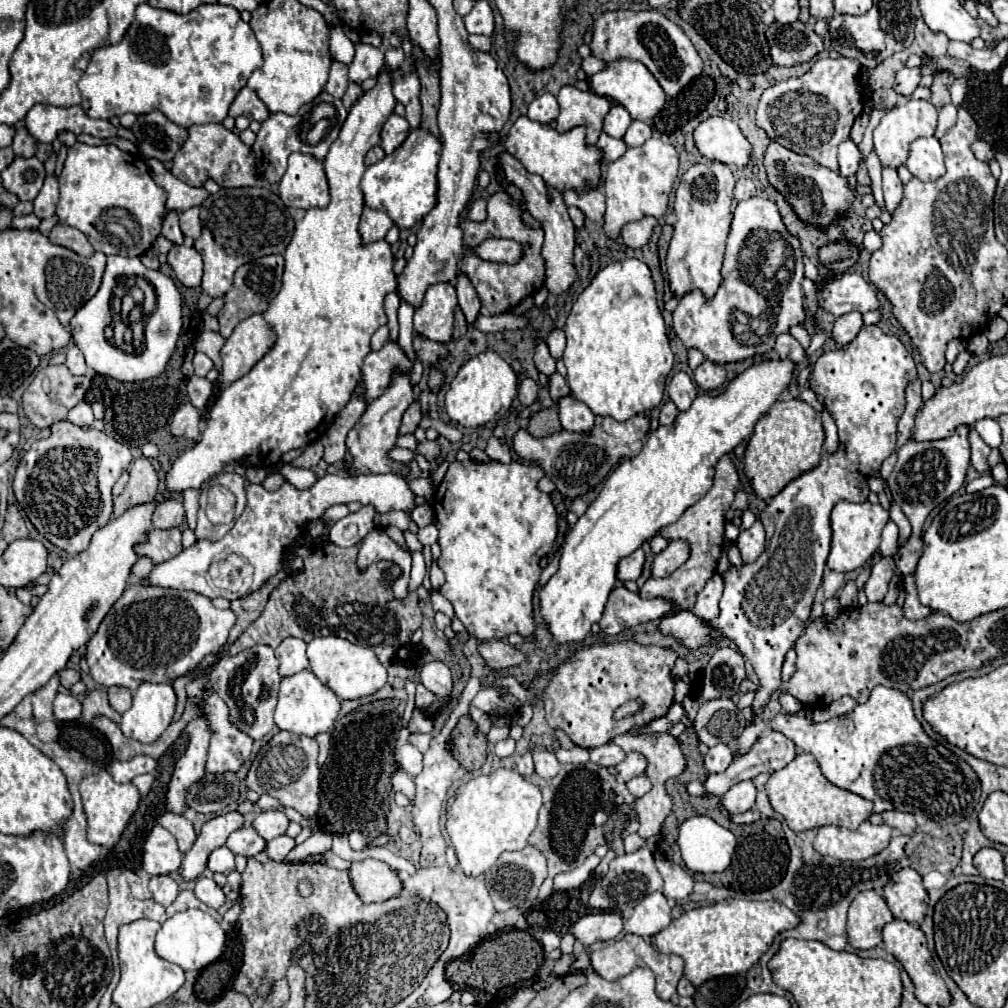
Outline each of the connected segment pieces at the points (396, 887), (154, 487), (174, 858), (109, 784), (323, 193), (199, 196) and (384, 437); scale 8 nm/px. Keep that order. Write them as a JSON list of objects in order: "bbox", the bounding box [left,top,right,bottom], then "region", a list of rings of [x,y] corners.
[{"bbox":[350,858,404,902],"region":[[[372,858],[354,862],[350,868],[350,876],[354,882],[354,890],[358,892],[362,902],[384,902],[392,896],[398,896],[404,888],[396,870]]]},{"bbox":[114,458,158,516],"region":[[[136,458],[132,460],[130,468],[130,480],[124,488],[124,492],[114,498],[114,516],[122,516],[128,508],[154,500],[158,492],[158,474],[148,458]]]},{"bbox":[142,826,182,876],"region":[[[154,826],[144,842],[142,868],[150,876],[176,874],[182,866],[182,852],[176,846],[176,838],[162,826]]]},{"bbox":[80,770,140,848],"region":[[[100,770],[98,774],[86,776],[80,782],[80,794],[84,802],[84,812],[88,818],[88,840],[100,846],[108,846],[108,848],[116,846],[128,820],[138,808],[138,802],[140,802],[138,788],[134,784],[116,784],[108,770]]]},{"bbox":[278,154,330,208],"region":[[[292,154],[288,170],[278,184],[278,196],[288,208],[324,208],[330,202],[328,182],[320,160],[308,154]]]},{"bbox":[148,160,208,214],"region":[[[148,160],[148,168],[150,168],[150,174],[152,174],[154,182],[158,186],[164,186],[164,192],[166,192],[166,214],[168,214],[168,210],[184,212],[184,210],[188,210],[192,206],[200,206],[204,202],[204,198],[208,196],[204,192],[204,188],[192,188],[192,186],[184,184],[182,180],[178,180],[158,160]]]},{"bbox":[348,372,414,474],"region":[[[400,372],[392,376],[390,386],[386,388],[386,392],[372,400],[364,414],[360,416],[360,420],[356,422],[356,426],[350,430],[348,434],[348,452],[352,456],[352,464],[348,466],[350,474],[380,474],[380,472],[394,472],[394,474],[402,474],[406,472],[406,468],[398,462],[392,462],[390,458],[386,458],[386,452],[390,448],[394,448],[396,438],[398,438],[398,426],[402,422],[402,414],[406,412],[406,408],[414,402],[414,390],[410,384],[410,374],[408,372]]]}]

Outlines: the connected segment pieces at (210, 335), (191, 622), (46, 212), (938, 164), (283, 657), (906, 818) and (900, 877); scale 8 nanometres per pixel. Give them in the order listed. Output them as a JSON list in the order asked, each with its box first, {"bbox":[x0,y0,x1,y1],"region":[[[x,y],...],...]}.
[{"bbox":[194,332,224,370],"region":[[[202,332],[198,336],[198,340],[194,342],[194,350],[204,352],[214,362],[216,370],[222,368],[222,360],[220,360],[220,348],[222,346],[224,346],[224,338],[218,332]]]},{"bbox":[86,578,236,690],"region":[[[132,578],[120,600],[102,620],[98,632],[86,644],[86,662],[90,666],[92,678],[100,686],[126,686],[134,690],[144,682],[172,682],[178,676],[184,676],[190,668],[194,668],[206,654],[220,650],[220,646],[226,644],[228,632],[234,622],[236,616],[232,610],[218,610],[216,606],[212,606],[210,598],[202,594],[188,590],[168,590],[146,584],[140,578]]]},{"bbox":[34,174,58,218],"region":[[[50,174],[46,176],[44,188],[34,200],[34,214],[38,218],[50,218],[56,210],[56,204],[58,204],[58,178],[56,174]]]},{"bbox":[906,138,944,180],"region":[[[918,138],[910,146],[910,156],[906,162],[906,168],[920,180],[936,180],[940,178],[944,170],[944,154],[940,148],[938,138]]]},{"bbox":[276,638,308,676],"region":[[[284,638],[276,648],[276,656],[280,662],[280,676],[292,676],[304,668],[308,668],[306,658],[306,642],[300,638]]]},{"bbox":[882,810,918,834],"region":[[[898,810],[882,812],[882,820],[884,820],[884,824],[896,828],[900,834],[912,834],[918,826],[912,814],[904,814],[904,812],[898,812]]]},{"bbox":[884,868,928,924],"region":[[[912,868],[892,874],[884,886],[884,900],[894,918],[910,924],[922,924],[928,910],[928,892],[922,884],[922,876]]]}]

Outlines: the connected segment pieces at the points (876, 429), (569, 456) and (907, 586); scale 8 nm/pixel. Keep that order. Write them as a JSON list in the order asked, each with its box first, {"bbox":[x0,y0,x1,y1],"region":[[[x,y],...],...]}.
[{"bbox":[706,326,916,712],"region":[[[864,326],[860,334],[848,346],[824,352],[814,364],[814,370],[810,376],[810,388],[818,396],[826,398],[824,406],[828,408],[828,412],[832,414],[838,426],[838,436],[840,436],[838,452],[822,454],[822,460],[814,470],[792,480],[778,496],[774,496],[768,502],[766,510],[760,514],[760,522],[766,528],[766,550],[752,564],[728,566],[724,574],[724,594],[720,598],[720,614],[712,618],[710,622],[706,622],[720,636],[730,638],[738,646],[742,656],[752,662],[760,678],[760,688],[756,690],[756,698],[752,704],[754,712],[760,712],[766,706],[770,694],[780,686],[780,668],[782,668],[784,656],[800,638],[810,618],[810,608],[812,608],[816,590],[822,582],[822,572],[830,554],[830,542],[832,542],[830,512],[842,500],[864,502],[868,498],[868,492],[870,492],[868,478],[894,452],[896,424],[906,404],[904,388],[912,378],[916,378],[916,366],[914,366],[910,352],[904,348],[904,344],[896,336],[884,334],[878,326]]]},{"bbox":[512,414,650,498],"region":[[[642,414],[626,422],[618,422],[608,416],[596,416],[596,426],[592,432],[566,432],[564,430],[564,432],[558,432],[546,438],[534,438],[528,430],[522,428],[514,434],[512,446],[516,454],[524,460],[542,464],[546,458],[546,468],[544,468],[546,476],[556,484],[560,494],[576,498],[588,492],[590,488],[594,488],[596,484],[600,484],[616,468],[616,464],[622,458],[636,456],[648,438],[646,436],[648,426],[650,426],[650,420]]]},{"bbox":[904,576,932,620],"region":[[[914,576],[904,578],[904,590],[906,590],[906,602],[904,602],[904,616],[910,620],[922,620],[928,614],[932,614],[930,608],[922,606],[914,588]]]}]

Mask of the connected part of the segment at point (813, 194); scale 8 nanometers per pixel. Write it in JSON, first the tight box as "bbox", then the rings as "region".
{"bbox":[764,142,866,226],"region":[[[770,142],[766,154],[764,154],[764,166],[768,172],[770,184],[780,190],[786,200],[792,204],[800,220],[814,222],[820,226],[828,226],[834,222],[836,214],[850,208],[850,202],[856,194],[864,194],[866,188],[860,188],[860,192],[850,190],[848,180],[844,180],[838,172],[832,172],[820,164],[816,164],[810,156],[798,156],[796,152],[790,152],[788,148]]]}

